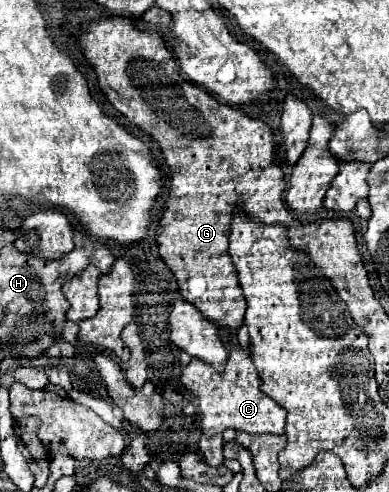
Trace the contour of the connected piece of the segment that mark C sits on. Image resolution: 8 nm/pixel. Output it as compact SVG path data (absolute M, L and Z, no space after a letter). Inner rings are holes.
M234 345L230 349L228 361L224 365L224 371L216 371L214 365L192 359L182 369L182 383L192 395L198 397L200 405L198 411L202 415L202 431L204 435L216 435L222 433L226 427L234 427L236 431L246 433L284 433L284 419L286 411L268 395L260 391L258 383L258 371L252 363L252 355L246 353L240 345Z

